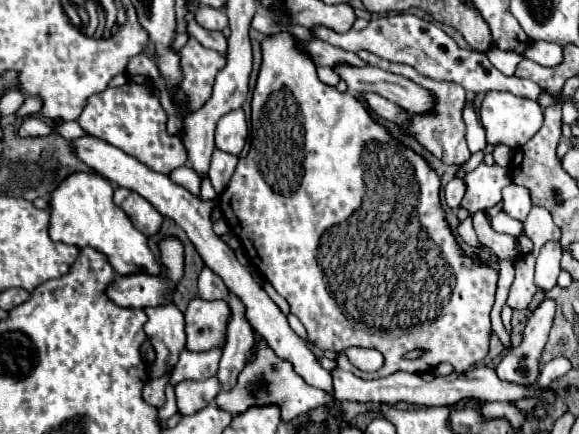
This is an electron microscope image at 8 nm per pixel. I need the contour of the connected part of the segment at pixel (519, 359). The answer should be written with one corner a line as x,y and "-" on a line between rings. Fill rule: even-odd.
545,299
529,317
523,339
517,347
507,349
499,365
495,367
495,373
499,379
519,385
535,385
541,371
541,355
549,337
549,329
553,325
555,315
555,303

